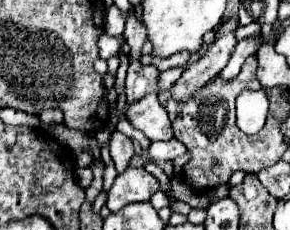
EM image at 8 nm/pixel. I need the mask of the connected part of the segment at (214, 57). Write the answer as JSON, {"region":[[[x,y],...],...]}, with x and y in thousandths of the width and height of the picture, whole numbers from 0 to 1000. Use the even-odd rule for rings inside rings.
{"region":[[[786,83],[745,135],[738,196],[683,265],[655,274],[641,291],[641,309],[628,317],[628,335],[586,378],[586,404],[600,413],[600,430],[634,448],[655,413],[669,413],[669,396],[697,387],[717,352],[752,335],[752,317],[779,291],[779,274],[793,257],[793,230],[814,196],[814,161],[807,161],[814,117],[821,117],[821,91]]]}

